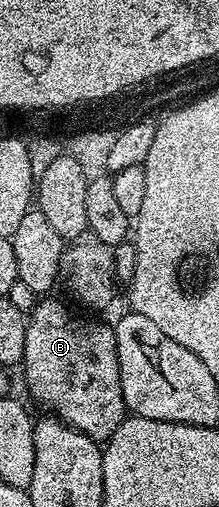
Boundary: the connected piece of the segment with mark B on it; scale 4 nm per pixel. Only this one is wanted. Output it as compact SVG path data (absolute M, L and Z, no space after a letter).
M40 298L27 313L26 350L24 351L24 384L36 404L45 408L45 413L61 420L75 432L80 432L95 442L107 442L122 426L126 418L122 398L122 378L118 366L118 346L113 325L99 324L96 320L83 320L75 316L60 300Z

